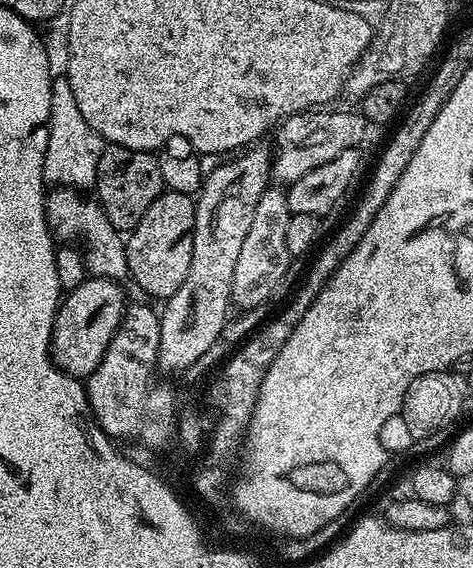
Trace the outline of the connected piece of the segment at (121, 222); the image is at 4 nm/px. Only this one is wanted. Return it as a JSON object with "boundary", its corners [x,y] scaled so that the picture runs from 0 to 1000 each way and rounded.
{"boundary":[[[239,255],[220,259],[207,294],[203,349],[247,407],[273,410],[288,396],[296,396],[296,382],[313,375],[313,361],[321,361],[321,354],[330,354],[345,335],[338,290],[319,268]]]}

